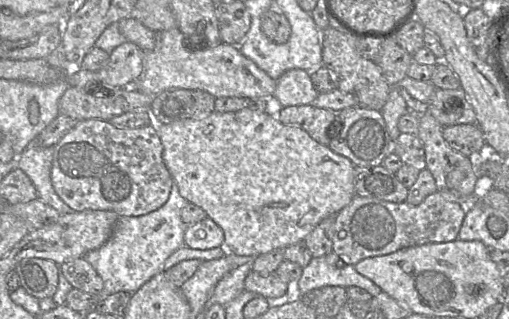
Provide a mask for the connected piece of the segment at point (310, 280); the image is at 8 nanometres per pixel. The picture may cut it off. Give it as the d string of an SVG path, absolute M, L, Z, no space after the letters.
M334 251L322 257L312 257L310 263L303 268L300 279L293 285L293 294L303 295L325 286L357 286L372 297L382 292L374 282L359 274L353 265L340 261Z

